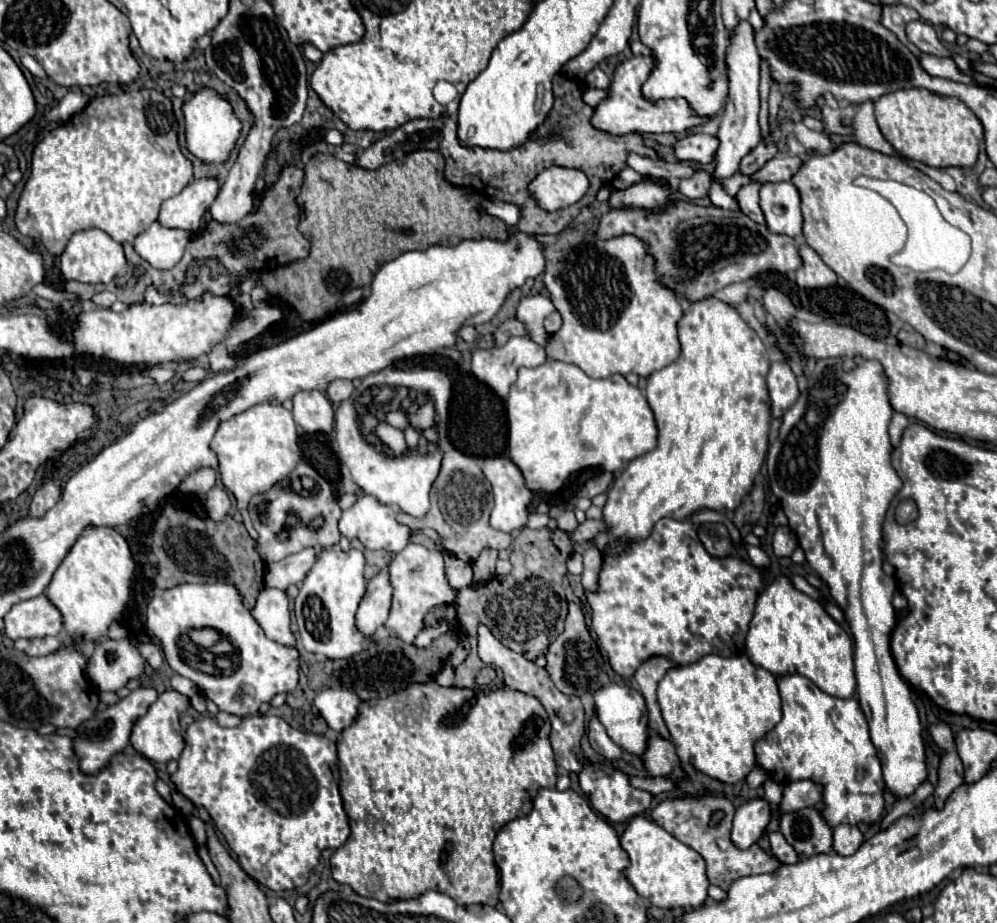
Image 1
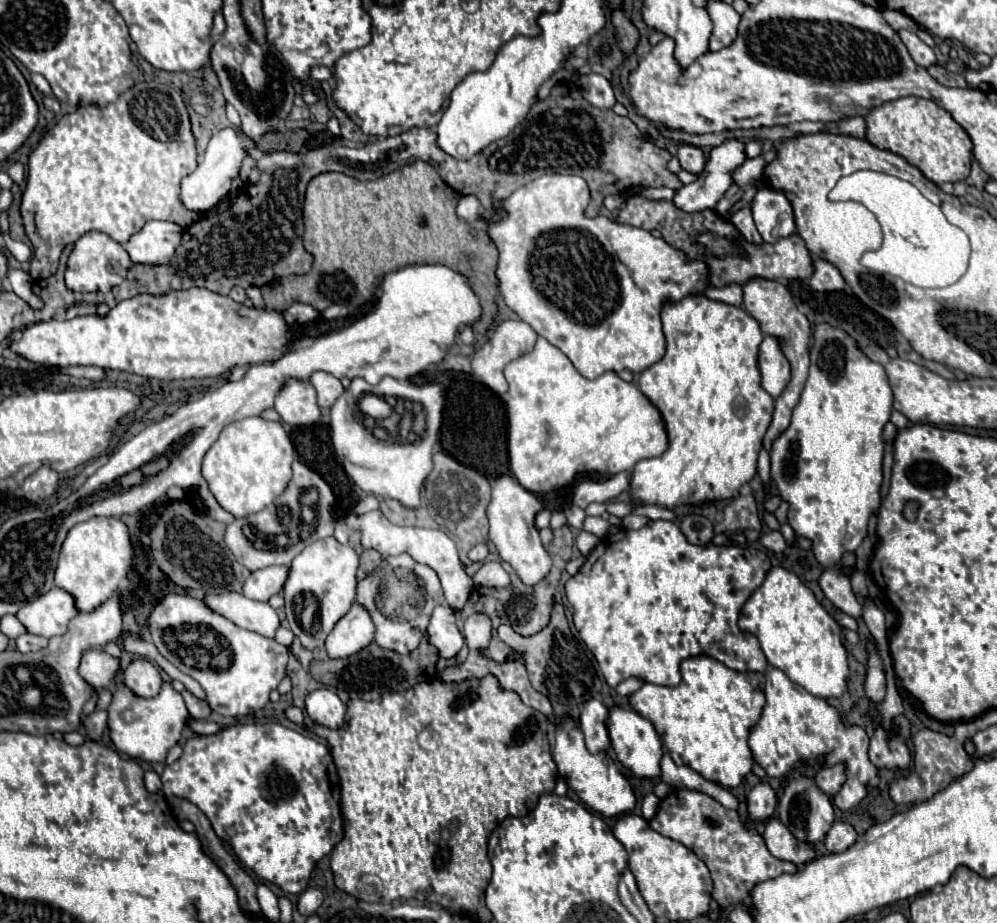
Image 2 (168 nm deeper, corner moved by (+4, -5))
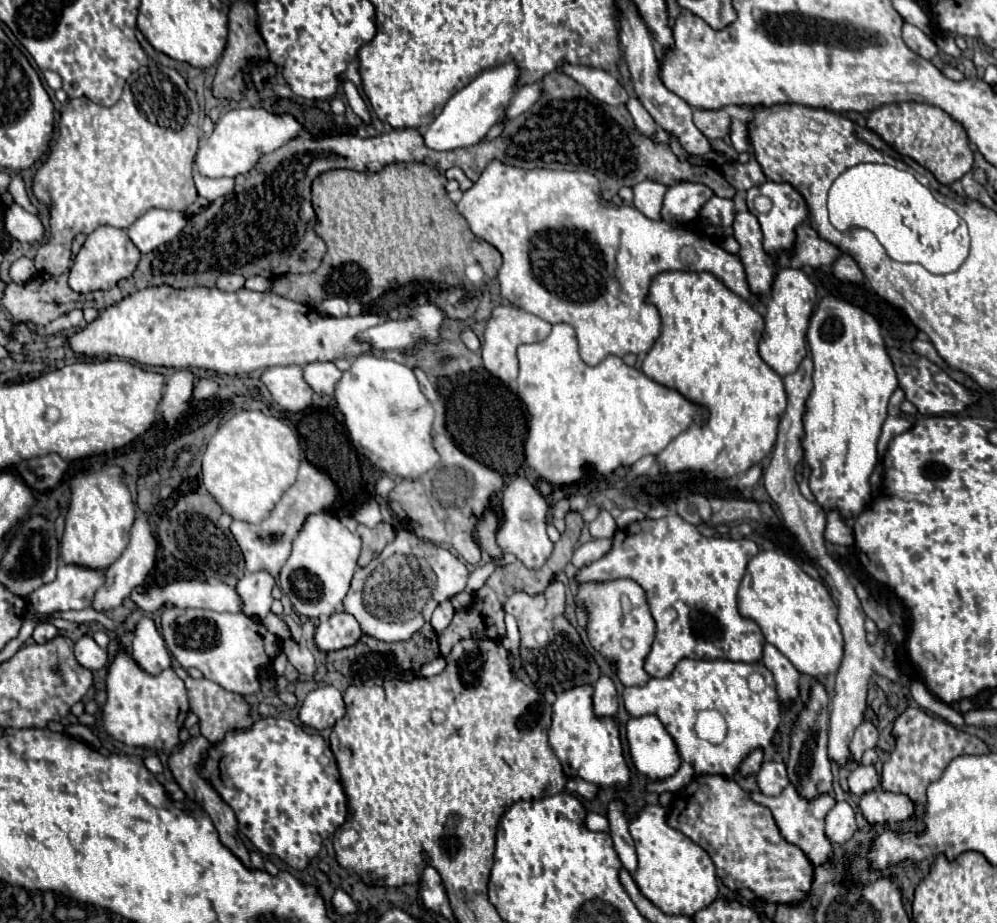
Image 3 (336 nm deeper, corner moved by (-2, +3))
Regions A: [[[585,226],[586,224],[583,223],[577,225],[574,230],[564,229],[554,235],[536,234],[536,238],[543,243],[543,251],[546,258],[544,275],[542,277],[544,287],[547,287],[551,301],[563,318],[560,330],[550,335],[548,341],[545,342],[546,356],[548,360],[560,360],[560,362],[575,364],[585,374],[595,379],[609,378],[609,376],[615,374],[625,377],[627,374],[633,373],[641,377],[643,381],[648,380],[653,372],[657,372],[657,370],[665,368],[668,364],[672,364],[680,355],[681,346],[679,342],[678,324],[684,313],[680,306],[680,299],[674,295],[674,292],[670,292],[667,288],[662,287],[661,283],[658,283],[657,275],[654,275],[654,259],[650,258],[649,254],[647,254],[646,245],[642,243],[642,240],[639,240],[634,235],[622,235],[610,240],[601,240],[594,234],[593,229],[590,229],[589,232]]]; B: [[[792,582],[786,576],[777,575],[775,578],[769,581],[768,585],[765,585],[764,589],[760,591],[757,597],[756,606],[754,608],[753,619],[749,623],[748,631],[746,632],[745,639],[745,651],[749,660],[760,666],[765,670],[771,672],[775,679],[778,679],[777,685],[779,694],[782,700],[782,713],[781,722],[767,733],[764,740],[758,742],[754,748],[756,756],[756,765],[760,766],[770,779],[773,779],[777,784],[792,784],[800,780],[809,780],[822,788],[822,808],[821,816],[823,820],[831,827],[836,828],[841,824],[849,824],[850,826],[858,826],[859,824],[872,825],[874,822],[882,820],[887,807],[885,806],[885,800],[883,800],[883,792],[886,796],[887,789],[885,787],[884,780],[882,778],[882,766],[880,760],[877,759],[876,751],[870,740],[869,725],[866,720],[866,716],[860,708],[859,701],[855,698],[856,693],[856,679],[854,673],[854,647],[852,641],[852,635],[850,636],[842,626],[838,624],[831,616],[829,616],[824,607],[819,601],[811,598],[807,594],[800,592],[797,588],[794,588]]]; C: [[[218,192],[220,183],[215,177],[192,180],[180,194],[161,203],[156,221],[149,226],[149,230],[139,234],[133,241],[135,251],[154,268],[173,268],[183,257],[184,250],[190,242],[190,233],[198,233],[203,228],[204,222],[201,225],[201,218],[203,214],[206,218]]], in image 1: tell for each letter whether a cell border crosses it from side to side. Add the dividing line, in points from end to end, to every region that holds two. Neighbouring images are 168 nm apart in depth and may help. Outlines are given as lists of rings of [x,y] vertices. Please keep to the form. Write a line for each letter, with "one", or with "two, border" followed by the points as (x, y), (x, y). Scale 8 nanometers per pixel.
A: one
B: two, border (777, 678), (781, 675), (799, 673), (808, 677), (831, 695), (844, 698), (854, 697)
C: two, border (155, 221), (162, 226), (185, 229), (189, 233)

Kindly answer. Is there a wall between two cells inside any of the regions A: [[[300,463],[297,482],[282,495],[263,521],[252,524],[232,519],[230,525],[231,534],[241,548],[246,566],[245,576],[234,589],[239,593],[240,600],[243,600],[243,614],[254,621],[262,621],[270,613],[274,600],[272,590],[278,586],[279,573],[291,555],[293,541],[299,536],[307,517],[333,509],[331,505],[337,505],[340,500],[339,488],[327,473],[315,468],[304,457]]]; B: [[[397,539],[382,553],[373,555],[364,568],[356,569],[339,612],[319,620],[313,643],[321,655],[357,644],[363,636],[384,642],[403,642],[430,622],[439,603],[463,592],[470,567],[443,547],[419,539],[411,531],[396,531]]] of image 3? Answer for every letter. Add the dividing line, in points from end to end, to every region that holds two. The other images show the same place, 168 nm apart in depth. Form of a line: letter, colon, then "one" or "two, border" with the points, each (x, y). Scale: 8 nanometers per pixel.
A: two, border (246, 572), (263, 569), (276, 579)
B: two, border (341, 609), (346, 610), (358, 622), (358, 625), (366, 635)

